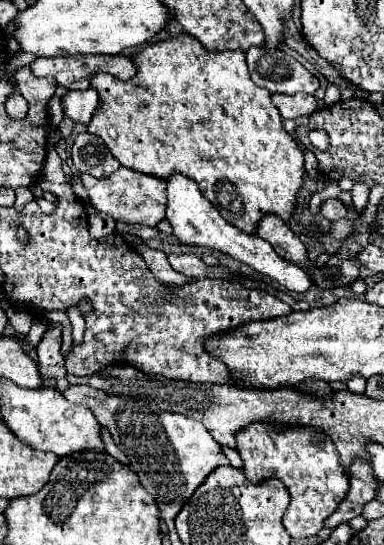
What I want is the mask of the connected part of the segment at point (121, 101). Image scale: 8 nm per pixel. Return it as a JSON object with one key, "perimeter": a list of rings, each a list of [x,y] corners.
{"perimeter":[[[178,35],[178,37],[172,37],[168,41],[160,41],[156,45],[150,45],[146,49],[142,49],[138,55],[132,57],[136,67],[138,67],[138,73],[134,79],[130,81],[118,81],[110,75],[96,75],[90,85],[98,91],[100,95],[100,105],[98,105],[98,111],[94,113],[90,125],[86,127],[88,133],[92,135],[98,135],[104,139],[106,147],[110,149],[110,153],[118,159],[118,163],[122,167],[128,167],[128,169],[134,169],[134,171],[140,171],[140,173],[146,173],[146,175],[154,175],[158,179],[168,179],[172,177],[174,173],[182,173],[186,177],[190,177],[192,181],[198,183],[198,189],[200,193],[220,211],[220,215],[234,227],[238,227],[240,231],[248,233],[248,235],[254,235],[256,233],[256,227],[260,223],[260,219],[264,215],[276,215],[280,217],[284,223],[288,223],[294,215],[294,209],[296,209],[296,197],[298,197],[298,191],[302,189],[304,185],[304,155],[302,151],[298,149],[298,145],[294,143],[294,139],[284,131],[282,127],[282,117],[278,113],[278,109],[272,105],[270,101],[270,91],[268,89],[262,89],[258,85],[254,85],[254,81],[250,79],[250,73],[248,73],[248,67],[246,67],[246,57],[244,57],[244,51],[226,51],[226,53],[214,53],[214,51],[206,51],[192,35]]]}

